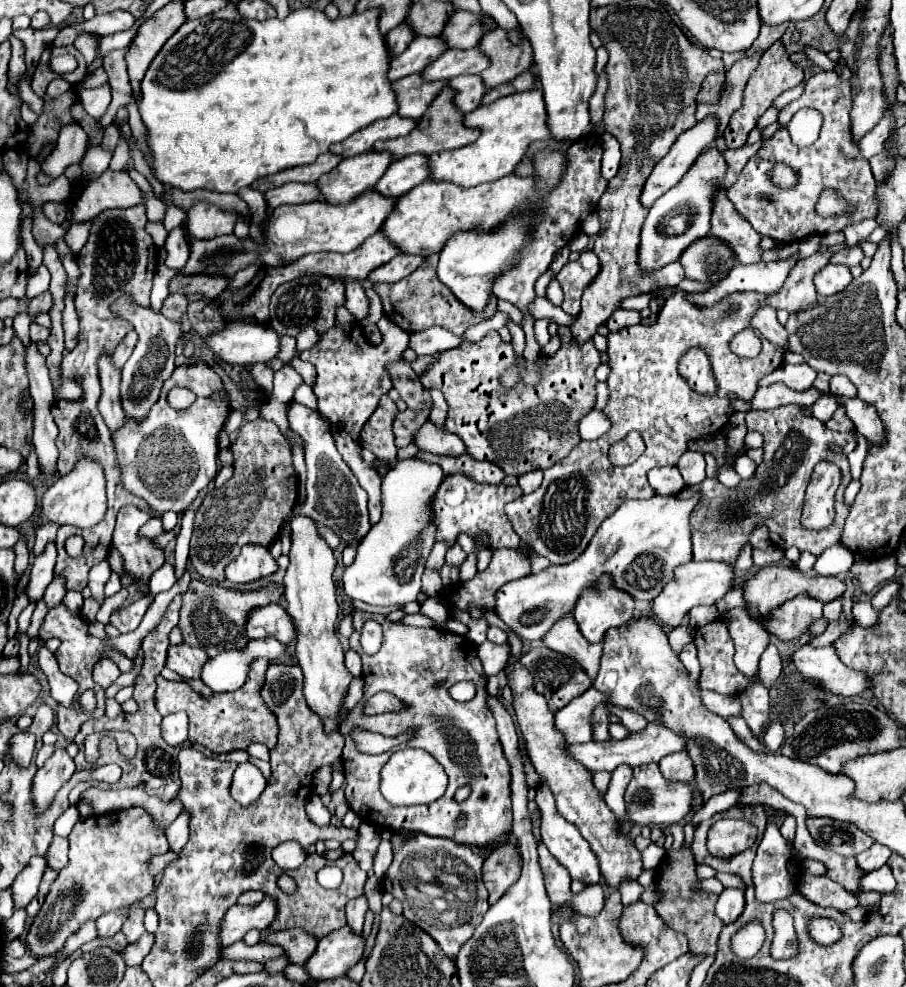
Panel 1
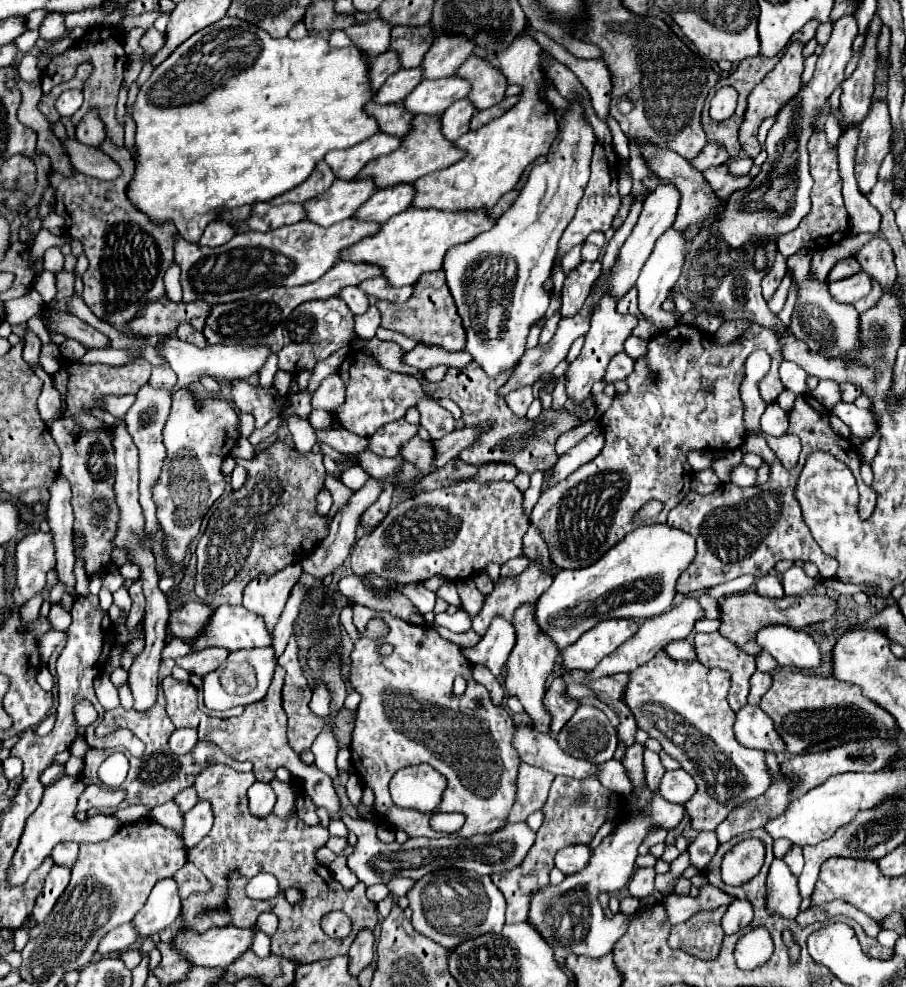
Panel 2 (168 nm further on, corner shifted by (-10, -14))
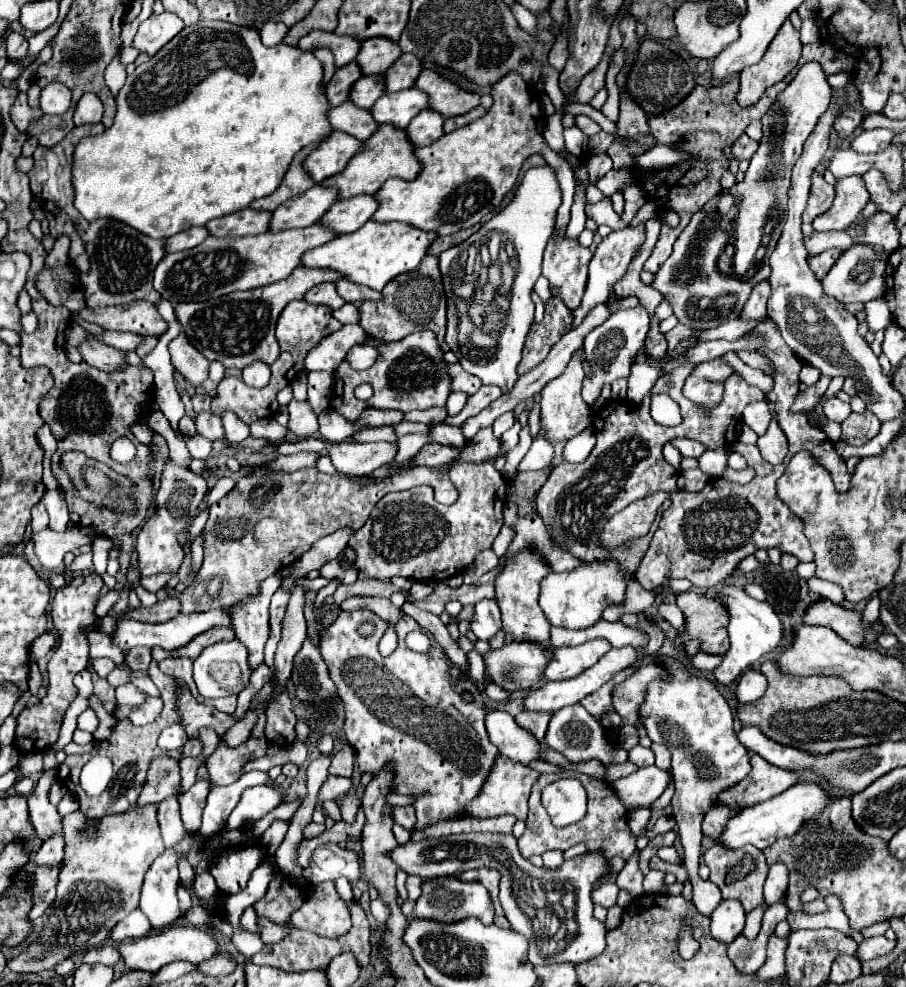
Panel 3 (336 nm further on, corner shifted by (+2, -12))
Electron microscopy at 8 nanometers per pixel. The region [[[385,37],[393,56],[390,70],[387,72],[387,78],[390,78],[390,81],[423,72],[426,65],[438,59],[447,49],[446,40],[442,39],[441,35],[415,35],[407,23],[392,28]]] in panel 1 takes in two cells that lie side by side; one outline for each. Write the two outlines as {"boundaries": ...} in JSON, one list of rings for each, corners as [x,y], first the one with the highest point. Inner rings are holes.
{"boundaries":[[[[403,23],[389,30],[385,37],[390,53],[395,57],[408,48],[412,43],[412,39],[415,38],[415,33],[407,23]]],[[[415,35],[412,43],[398,56],[393,57],[387,78],[390,81],[404,78],[409,74],[423,72],[426,65],[438,59],[447,49],[446,40],[442,36],[419,36]]]]}

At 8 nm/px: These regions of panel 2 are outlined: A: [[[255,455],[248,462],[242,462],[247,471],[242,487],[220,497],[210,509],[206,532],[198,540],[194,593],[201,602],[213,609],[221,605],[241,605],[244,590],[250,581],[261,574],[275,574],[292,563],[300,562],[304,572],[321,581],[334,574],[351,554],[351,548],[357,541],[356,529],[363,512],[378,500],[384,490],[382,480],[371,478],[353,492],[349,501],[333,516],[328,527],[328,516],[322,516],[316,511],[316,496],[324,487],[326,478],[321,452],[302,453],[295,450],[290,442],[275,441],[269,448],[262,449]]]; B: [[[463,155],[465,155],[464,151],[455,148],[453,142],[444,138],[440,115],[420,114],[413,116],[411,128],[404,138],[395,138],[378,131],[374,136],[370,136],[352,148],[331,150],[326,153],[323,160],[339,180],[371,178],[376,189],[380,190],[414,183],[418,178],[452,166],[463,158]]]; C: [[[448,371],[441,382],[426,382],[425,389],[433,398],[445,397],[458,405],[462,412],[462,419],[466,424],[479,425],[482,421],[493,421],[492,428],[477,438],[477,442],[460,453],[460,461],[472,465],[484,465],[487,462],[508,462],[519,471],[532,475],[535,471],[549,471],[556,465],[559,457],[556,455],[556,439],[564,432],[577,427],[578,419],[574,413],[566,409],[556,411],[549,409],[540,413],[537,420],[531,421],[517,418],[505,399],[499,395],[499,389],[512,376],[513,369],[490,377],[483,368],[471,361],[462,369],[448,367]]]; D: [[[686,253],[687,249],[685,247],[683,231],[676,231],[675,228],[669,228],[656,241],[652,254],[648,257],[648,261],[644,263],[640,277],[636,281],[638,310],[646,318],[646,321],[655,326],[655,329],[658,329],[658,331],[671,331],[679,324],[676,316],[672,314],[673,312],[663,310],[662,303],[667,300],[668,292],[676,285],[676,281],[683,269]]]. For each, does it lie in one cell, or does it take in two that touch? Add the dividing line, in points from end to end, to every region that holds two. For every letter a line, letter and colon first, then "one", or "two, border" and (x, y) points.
A: two, border (329, 527), (323, 540), (299, 561)
B: two, border (401, 138), (398, 147), (373, 158), (359, 171), (355, 178)
C: one
D: one

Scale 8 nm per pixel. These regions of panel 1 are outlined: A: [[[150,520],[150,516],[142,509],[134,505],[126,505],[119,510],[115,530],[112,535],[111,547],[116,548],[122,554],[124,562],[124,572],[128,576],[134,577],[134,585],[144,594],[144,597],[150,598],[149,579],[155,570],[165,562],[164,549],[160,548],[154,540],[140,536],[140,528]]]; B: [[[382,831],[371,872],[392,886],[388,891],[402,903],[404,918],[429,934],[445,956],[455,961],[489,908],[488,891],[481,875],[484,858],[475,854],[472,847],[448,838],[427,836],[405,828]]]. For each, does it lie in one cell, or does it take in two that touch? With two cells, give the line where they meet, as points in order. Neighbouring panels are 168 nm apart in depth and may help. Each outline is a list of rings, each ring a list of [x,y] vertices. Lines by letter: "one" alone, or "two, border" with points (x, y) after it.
A: one
B: two, border (392, 830), (389, 843), (393, 857), (383, 879)

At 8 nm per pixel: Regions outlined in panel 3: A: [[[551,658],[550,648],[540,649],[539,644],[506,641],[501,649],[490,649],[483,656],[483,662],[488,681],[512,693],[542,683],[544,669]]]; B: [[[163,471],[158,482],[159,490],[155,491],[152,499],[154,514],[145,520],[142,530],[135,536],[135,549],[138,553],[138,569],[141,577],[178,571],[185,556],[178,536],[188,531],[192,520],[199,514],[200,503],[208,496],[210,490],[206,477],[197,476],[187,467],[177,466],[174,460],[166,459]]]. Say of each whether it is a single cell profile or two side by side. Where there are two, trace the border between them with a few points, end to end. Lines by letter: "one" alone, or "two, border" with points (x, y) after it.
A: one
B: one

